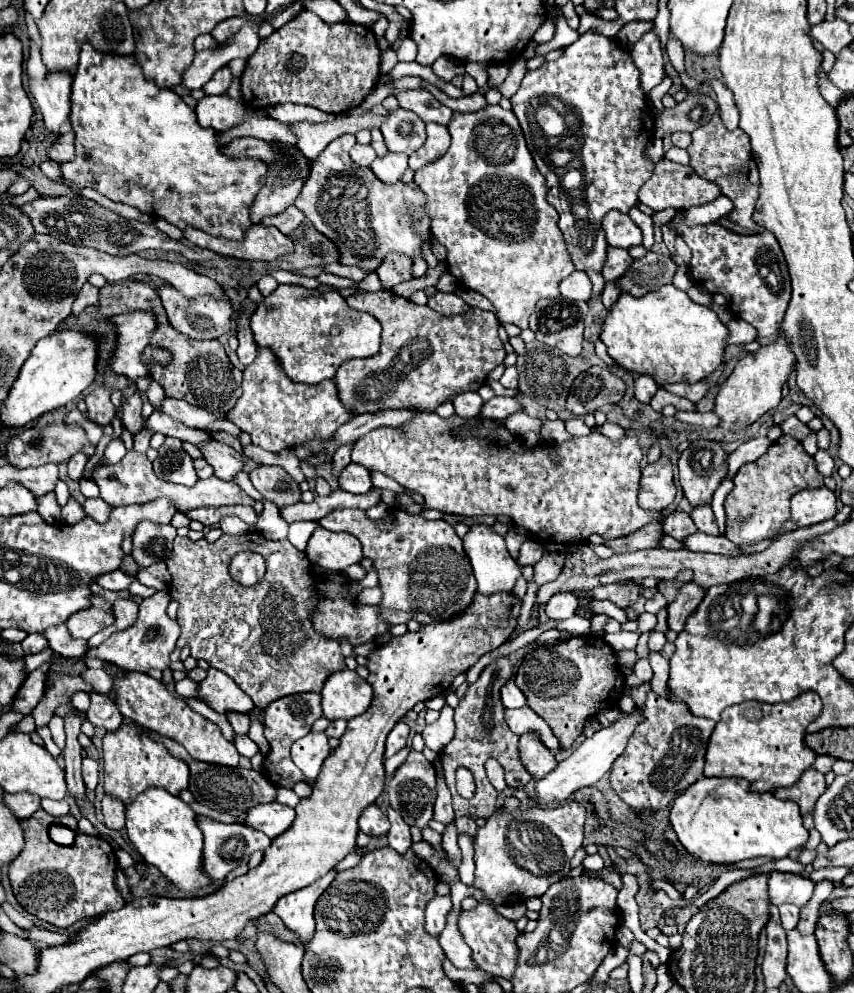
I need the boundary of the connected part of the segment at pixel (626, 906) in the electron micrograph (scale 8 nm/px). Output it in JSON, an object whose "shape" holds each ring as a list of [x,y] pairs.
{"shape":[[[621,875],[623,887],[617,896],[618,913],[621,916],[621,925],[629,928],[635,938],[647,947],[647,950],[656,952],[662,963],[667,963],[671,957],[672,949],[662,947],[655,940],[643,932],[639,920],[639,906],[635,901],[637,893],[637,879],[633,875]]]}

